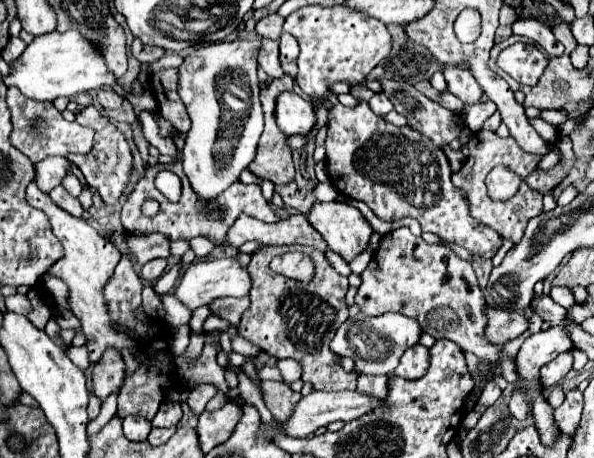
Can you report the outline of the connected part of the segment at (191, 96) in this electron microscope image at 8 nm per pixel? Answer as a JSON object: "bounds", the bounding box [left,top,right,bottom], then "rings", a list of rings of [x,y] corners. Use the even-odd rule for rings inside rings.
{"bounds":[178,37,264,199],"rings":[[[260,37],[254,41],[226,41],[226,43],[214,43],[206,47],[196,47],[190,55],[184,57],[184,63],[180,65],[180,81],[178,81],[178,95],[182,97],[188,115],[192,119],[192,127],[186,135],[186,145],[182,149],[182,165],[184,173],[190,179],[192,189],[202,199],[212,199],[220,195],[224,189],[228,189],[234,181],[238,181],[242,169],[246,169],[258,149],[258,139],[264,129],[264,117],[258,101],[258,77],[256,77],[256,55],[260,47]],[[226,73],[238,73],[244,81],[252,87],[252,109],[248,111],[248,117],[242,123],[242,129],[236,125],[236,143],[224,145],[216,143],[220,137],[220,121],[222,121],[222,107],[218,101],[216,91],[216,79],[224,77]],[[238,149],[238,159],[234,159],[234,153]]]}

